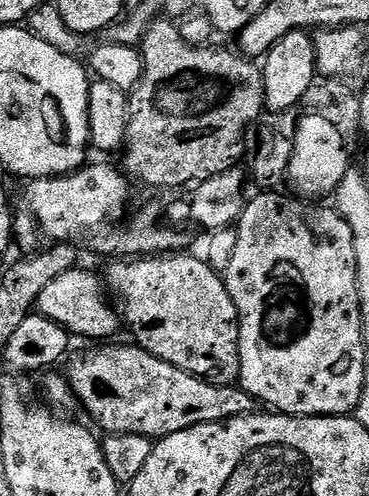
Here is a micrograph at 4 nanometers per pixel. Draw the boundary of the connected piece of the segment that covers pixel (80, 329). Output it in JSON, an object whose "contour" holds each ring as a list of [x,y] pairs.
{"contour":[[[76,267],[57,275],[57,279],[52,279],[45,286],[45,291],[41,291],[37,302],[37,312],[45,319],[53,319],[62,327],[68,335],[75,337],[88,337],[91,343],[103,343],[121,329],[121,317],[111,306],[111,301],[107,298],[109,294],[108,286],[104,278],[95,273],[90,273],[87,269]]]}

